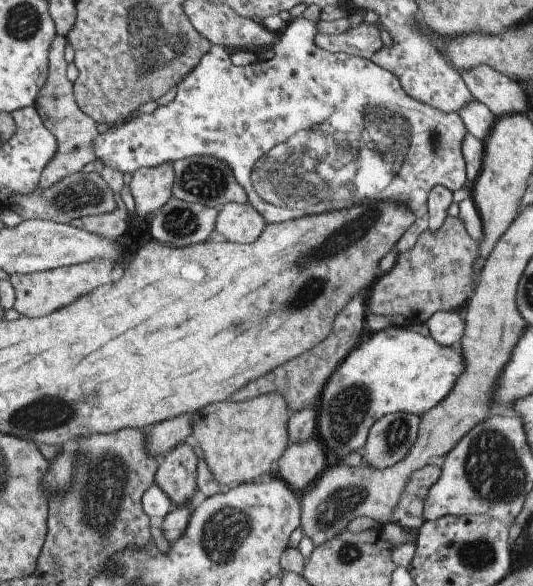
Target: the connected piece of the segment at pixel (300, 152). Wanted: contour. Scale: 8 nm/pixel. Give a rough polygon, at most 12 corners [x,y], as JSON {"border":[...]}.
{"border":[[286,23],[110,125],[119,174],[225,162],[266,224],[462,194],[465,126]]}

